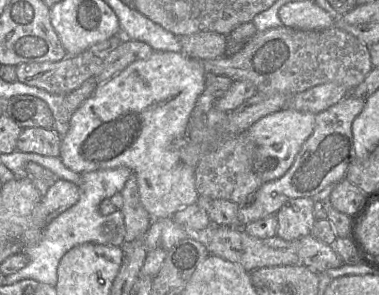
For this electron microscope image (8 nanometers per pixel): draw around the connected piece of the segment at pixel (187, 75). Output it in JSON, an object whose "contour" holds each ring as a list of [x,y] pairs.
{"contour":[[[154,51],[148,58],[133,62],[114,77],[98,86],[94,93],[73,113],[69,122],[69,129],[61,139],[59,153],[60,159],[67,168],[78,174],[119,167],[126,167],[130,169],[137,180],[141,205],[147,211],[151,219],[158,220],[173,217],[173,215],[179,210],[196,203],[199,197],[195,187],[194,169],[182,162],[180,158],[180,150],[183,145],[187,143],[186,129],[189,116],[194,109],[197,99],[205,90],[205,81],[206,73],[201,60],[187,57],[182,52]]]}

